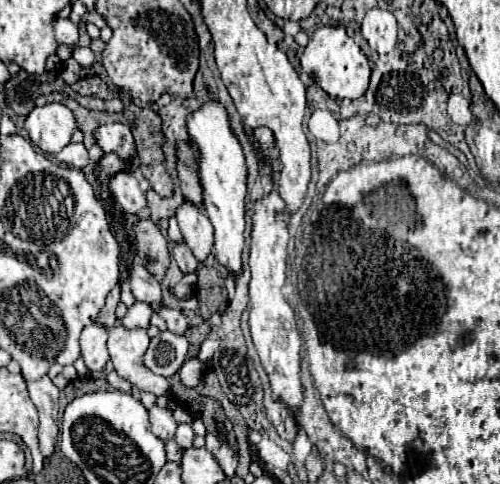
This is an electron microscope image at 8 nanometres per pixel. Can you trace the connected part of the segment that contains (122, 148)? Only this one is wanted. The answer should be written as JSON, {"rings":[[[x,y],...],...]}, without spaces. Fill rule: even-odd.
{"rings":[[[120,122],[100,124],[94,136],[96,136],[96,144],[104,152],[116,152],[120,158],[130,158],[136,154],[134,138],[126,124],[120,124]]]}

